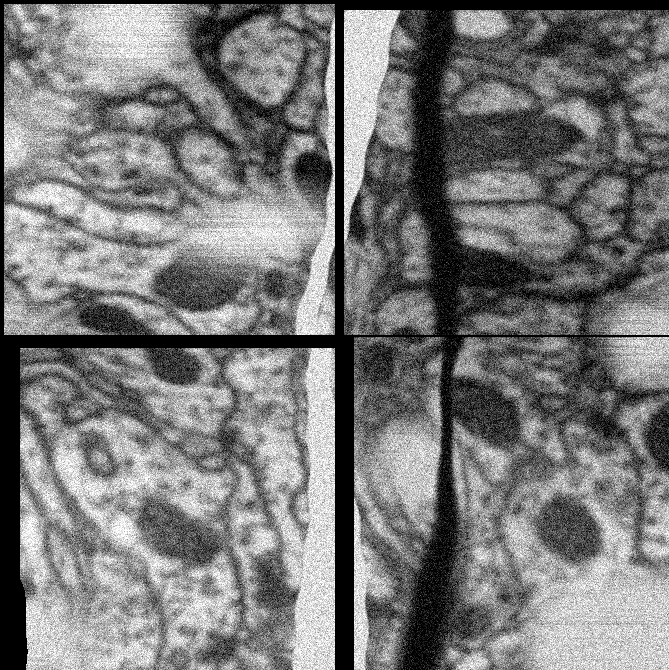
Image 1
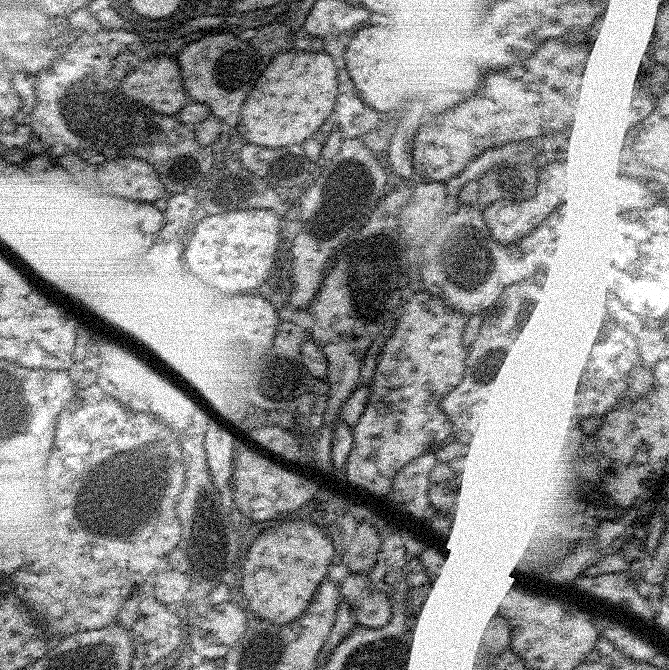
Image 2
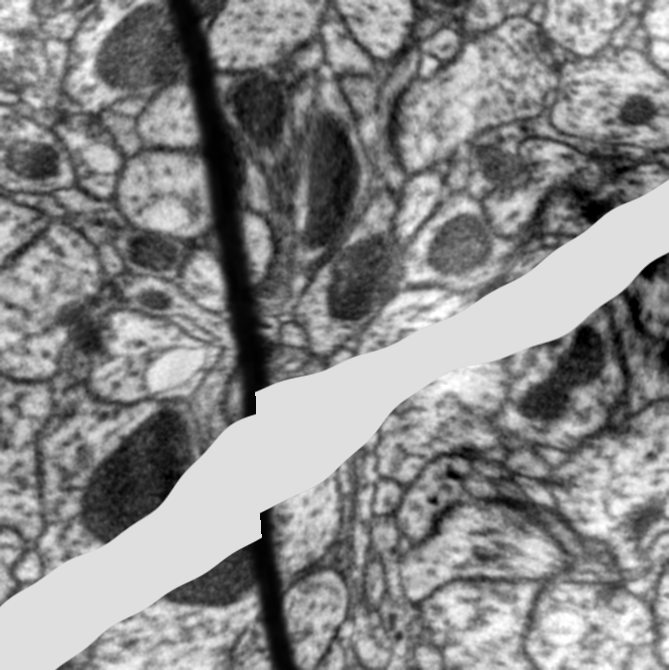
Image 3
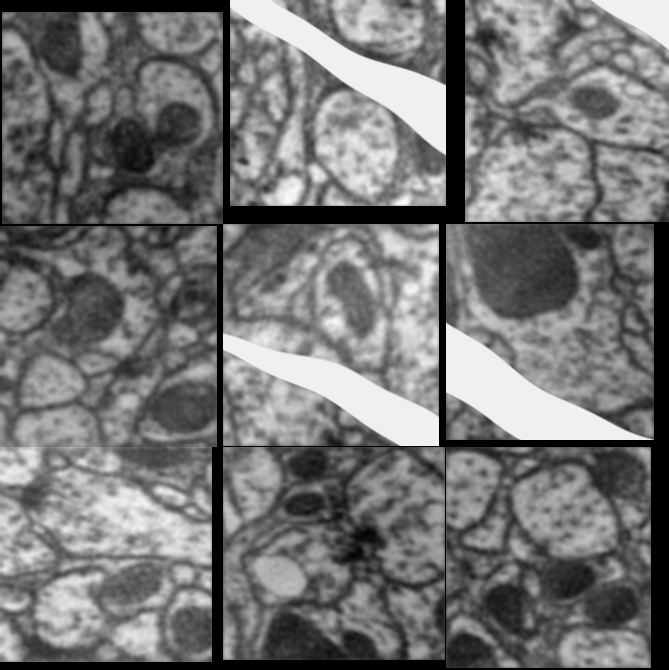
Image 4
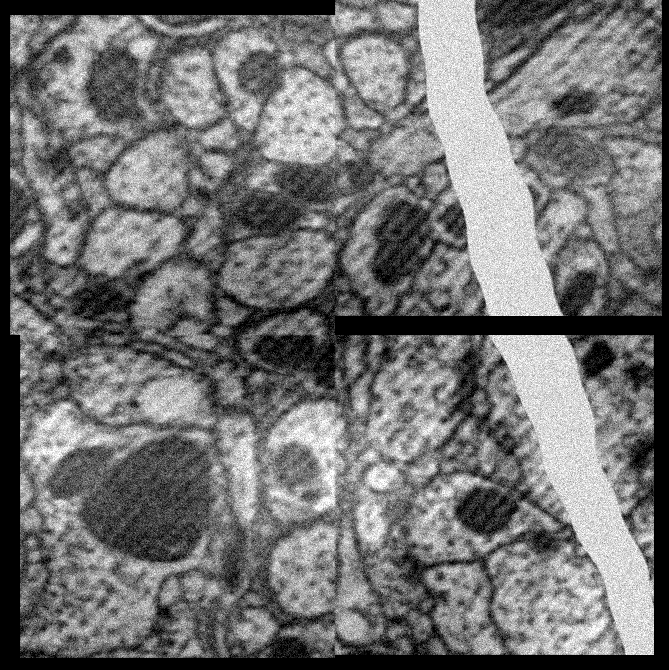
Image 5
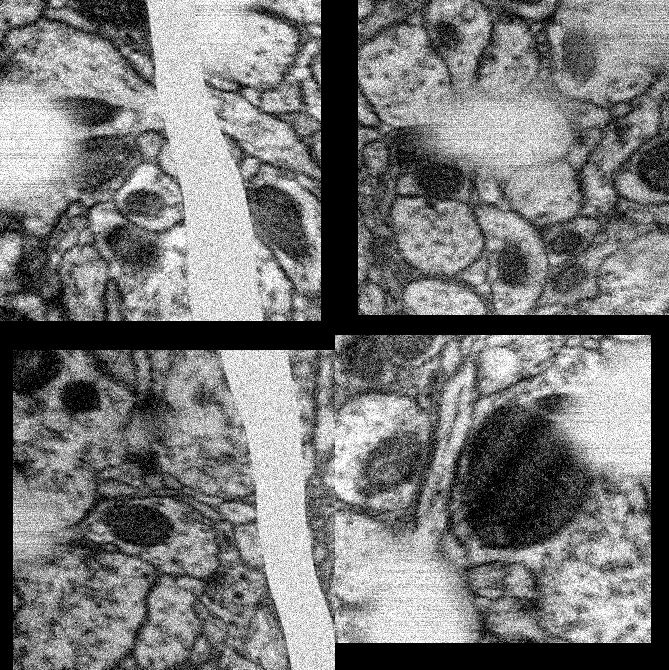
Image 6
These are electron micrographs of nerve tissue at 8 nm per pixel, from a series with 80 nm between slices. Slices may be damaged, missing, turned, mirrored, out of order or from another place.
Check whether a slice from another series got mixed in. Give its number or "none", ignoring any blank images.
none

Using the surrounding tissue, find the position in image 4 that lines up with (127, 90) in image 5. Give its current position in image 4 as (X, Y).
(79, 308)

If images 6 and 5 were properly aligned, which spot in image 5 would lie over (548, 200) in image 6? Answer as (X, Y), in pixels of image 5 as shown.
(128, 247)

